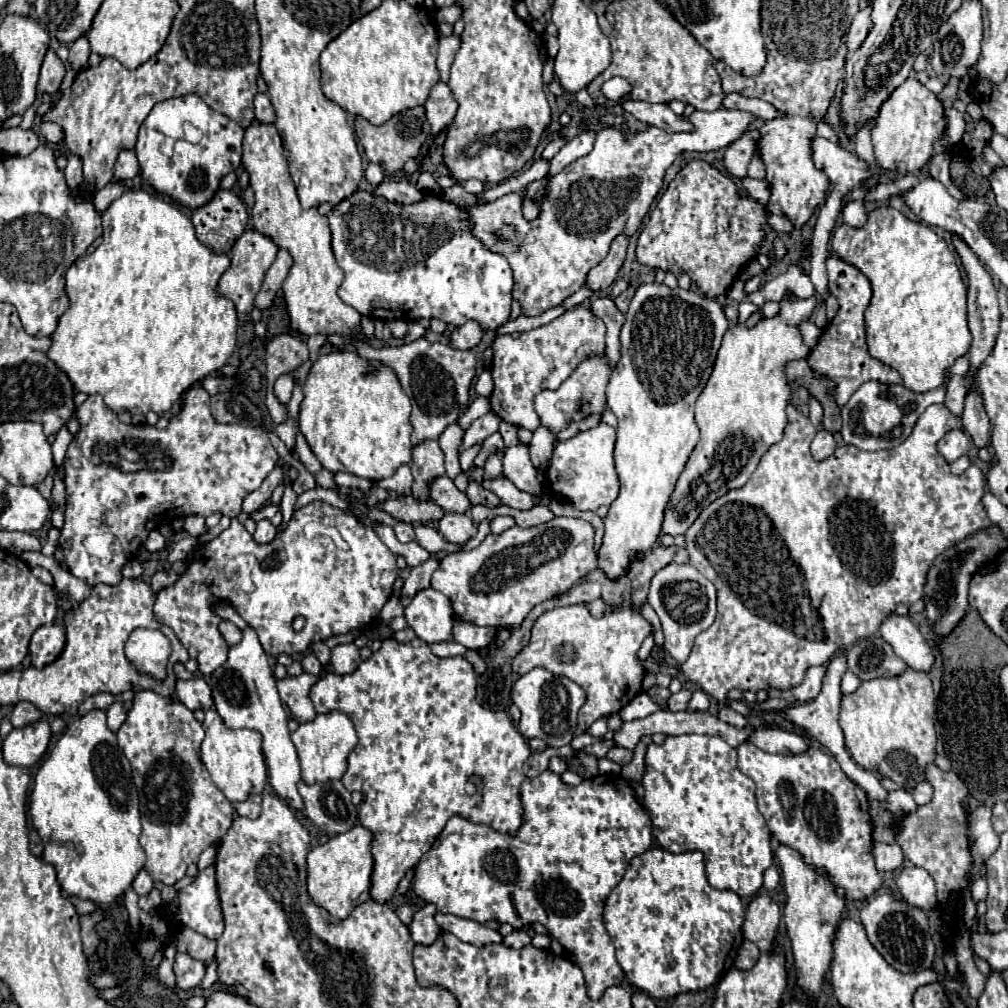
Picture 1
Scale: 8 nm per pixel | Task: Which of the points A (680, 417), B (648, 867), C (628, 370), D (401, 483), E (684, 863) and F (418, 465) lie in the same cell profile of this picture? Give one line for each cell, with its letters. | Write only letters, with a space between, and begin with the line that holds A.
A C
B E
D
F

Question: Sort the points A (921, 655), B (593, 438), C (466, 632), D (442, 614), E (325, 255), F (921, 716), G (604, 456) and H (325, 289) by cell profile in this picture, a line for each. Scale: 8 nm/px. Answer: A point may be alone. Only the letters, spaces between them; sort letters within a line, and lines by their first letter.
A
B G
C
D
E H
F

